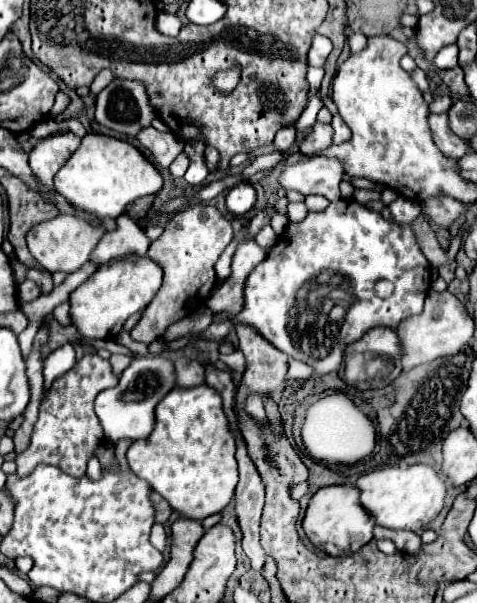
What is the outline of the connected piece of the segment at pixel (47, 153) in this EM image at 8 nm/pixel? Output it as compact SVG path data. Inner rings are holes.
M67 131L41 139L29 153L29 167L39 179L39 193L47 203L53 203L53 175L65 165L79 143L81 137Z

